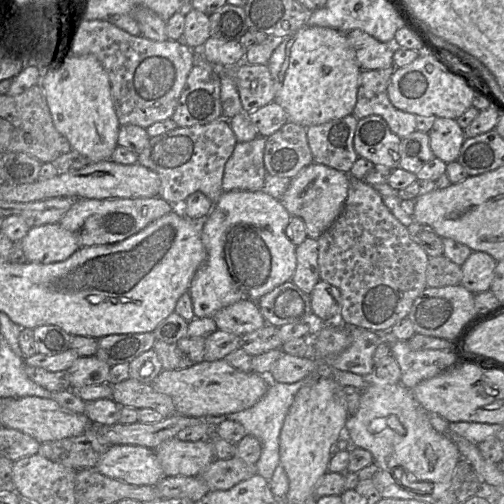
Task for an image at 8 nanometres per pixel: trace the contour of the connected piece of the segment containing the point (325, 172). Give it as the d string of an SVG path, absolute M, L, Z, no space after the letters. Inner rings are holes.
M312 162L290 179L290 185L279 201L291 216L304 221L308 237L318 239L341 214L349 185L350 174Z

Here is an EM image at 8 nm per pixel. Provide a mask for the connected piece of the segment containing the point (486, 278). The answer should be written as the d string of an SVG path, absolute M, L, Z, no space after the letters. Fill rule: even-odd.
M473 251L461 266L461 285L473 294L490 291L497 261L488 253Z

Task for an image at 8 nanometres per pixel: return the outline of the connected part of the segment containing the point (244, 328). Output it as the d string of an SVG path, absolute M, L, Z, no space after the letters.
M240 300L221 308L211 318L217 329L238 336L253 332L266 324L257 303L251 300Z

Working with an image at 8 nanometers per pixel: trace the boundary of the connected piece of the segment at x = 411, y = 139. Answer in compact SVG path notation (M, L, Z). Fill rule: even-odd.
M415 130L401 139L400 168L416 174L426 162L434 158L428 132Z

